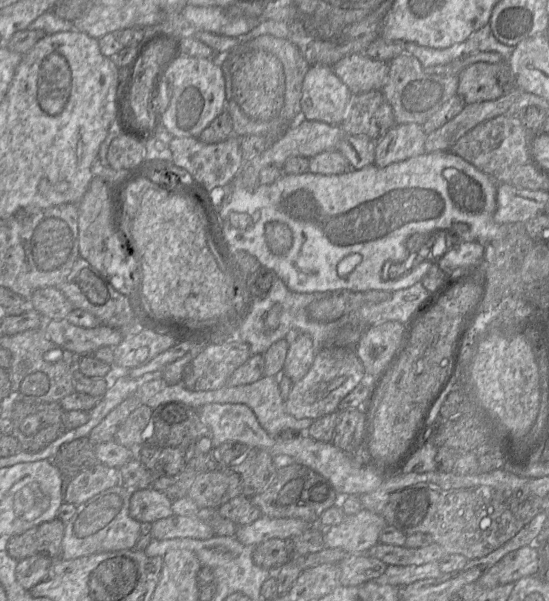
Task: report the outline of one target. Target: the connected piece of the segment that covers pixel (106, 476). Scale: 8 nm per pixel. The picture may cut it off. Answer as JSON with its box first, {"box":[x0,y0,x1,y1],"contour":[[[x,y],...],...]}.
{"box":[64,463,119,506],"contour":[[[97,463],[69,480],[64,502],[78,506],[95,495],[119,484],[118,468]]]}

